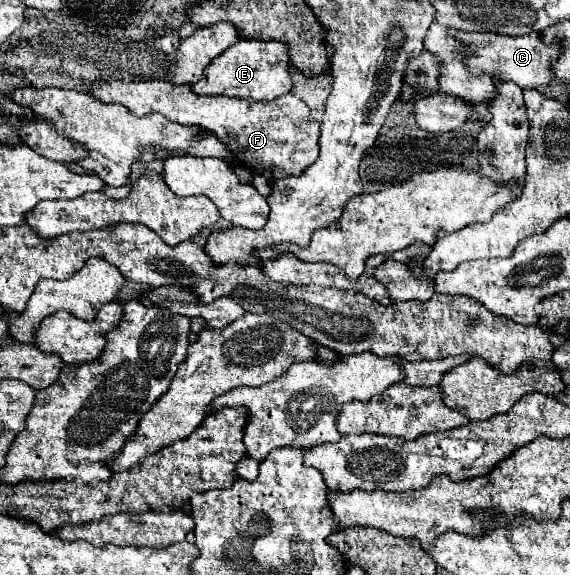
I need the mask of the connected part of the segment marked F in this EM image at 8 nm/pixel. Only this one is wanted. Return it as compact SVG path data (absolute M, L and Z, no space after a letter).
M145 80L145 82L109 82L109 84L93 84L93 96L101 102L117 102L129 108L135 116L147 116L151 112L161 112L165 118L179 122L183 126L203 126L205 130L217 134L233 152L233 156L249 168L253 174L261 174L267 180L275 182L285 176L303 174L317 156L319 156L319 122L309 118L311 110L305 102L301 102L293 94L285 94L275 100L239 100L229 96L197 96L191 84L171 84L165 80Z

